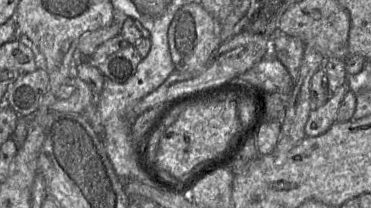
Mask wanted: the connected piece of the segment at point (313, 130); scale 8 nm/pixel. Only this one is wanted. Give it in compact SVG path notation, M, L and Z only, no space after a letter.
M346 84L340 86L323 106L310 111L305 125L306 136L317 137L329 130L336 122L339 106L348 91Z

